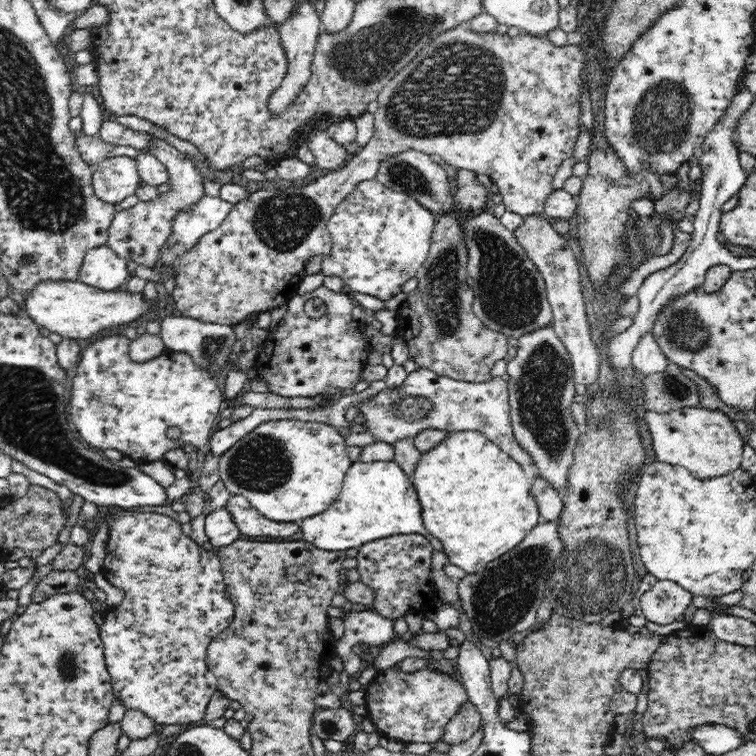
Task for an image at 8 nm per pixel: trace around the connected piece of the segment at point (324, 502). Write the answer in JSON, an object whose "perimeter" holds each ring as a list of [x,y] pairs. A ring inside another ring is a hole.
{"perimeter":[[[270,420],[257,426],[219,458],[219,478],[232,495],[244,496],[262,516],[276,522],[300,522],[330,507],[340,496],[346,473],[353,466],[344,436],[322,422]]]}

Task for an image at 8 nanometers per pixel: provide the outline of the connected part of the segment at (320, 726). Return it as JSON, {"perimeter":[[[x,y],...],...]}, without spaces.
{"perimeter":[[[345,703],[344,706],[336,710],[332,708],[318,709],[312,718],[310,732],[318,735],[321,740],[338,740],[344,742],[354,734],[356,720],[350,710],[350,706]]]}

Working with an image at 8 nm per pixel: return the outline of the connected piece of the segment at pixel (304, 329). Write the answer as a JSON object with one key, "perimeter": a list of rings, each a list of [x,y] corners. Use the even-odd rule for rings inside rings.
{"perimeter":[[[324,285],[311,290],[310,292],[293,296],[288,302],[286,316],[277,324],[276,328],[269,332],[267,339],[263,342],[261,351],[252,358],[253,368],[256,375],[262,377],[268,386],[268,392],[296,398],[296,396],[333,396],[344,388],[352,387],[362,374],[366,366],[368,352],[371,346],[368,345],[362,326],[352,319],[352,310],[356,304],[353,298],[348,297],[344,292],[334,292]],[[310,298],[320,298],[326,304],[326,316],[314,320],[304,314],[304,302]]]}

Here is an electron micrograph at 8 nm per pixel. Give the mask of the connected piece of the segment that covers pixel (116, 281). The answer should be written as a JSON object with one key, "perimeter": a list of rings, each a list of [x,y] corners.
{"perimeter":[[[104,244],[86,253],[77,280],[102,290],[115,290],[132,274],[126,267],[126,260]]]}

